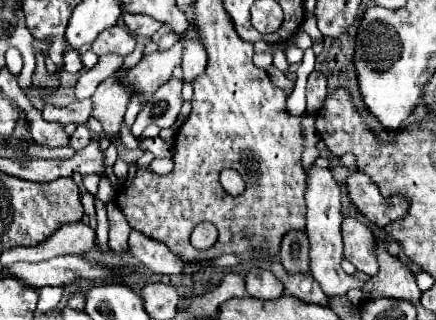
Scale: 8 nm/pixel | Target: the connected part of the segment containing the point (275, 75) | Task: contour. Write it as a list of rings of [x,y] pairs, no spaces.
[[[273,64],[267,68],[267,74],[269,74],[269,80],[271,80],[275,86],[285,88],[285,90],[293,90],[293,82],[289,82],[287,76],[285,76],[281,70],[277,70]]]

